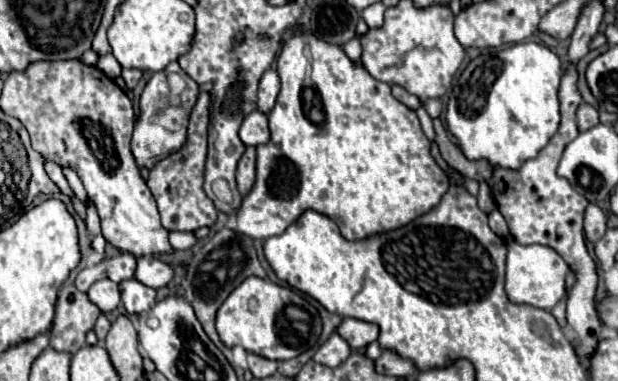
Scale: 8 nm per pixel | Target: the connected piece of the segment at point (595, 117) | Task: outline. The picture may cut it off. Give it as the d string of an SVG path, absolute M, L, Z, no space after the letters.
M581 103L577 109L577 125L579 131L587 131L591 127L595 127L599 123L599 113L595 107L591 107L589 103Z

